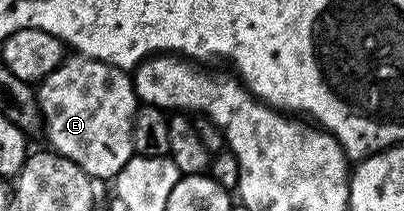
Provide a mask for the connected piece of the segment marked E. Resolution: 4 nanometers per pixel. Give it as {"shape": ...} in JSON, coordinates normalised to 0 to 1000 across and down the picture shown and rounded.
{"shape":[[[173,251],[92,398],[89,464],[121,711],[198,782],[225,853],[280,853],[334,735],[327,573],[347,474],[314,341],[257,289]]]}

